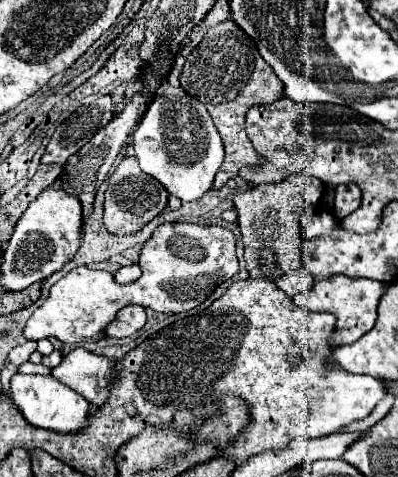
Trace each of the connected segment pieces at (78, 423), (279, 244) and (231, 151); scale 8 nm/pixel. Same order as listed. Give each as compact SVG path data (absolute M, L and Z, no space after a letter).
M15 374L9 382L11 386L11 398L17 404L17 408L23 412L25 420L33 426L47 428L53 432L77 432L79 428L85 428L85 418L89 412L89 402L71 388L67 388L63 382L53 378L51 374Z
M291 176L279 184L267 184L247 190L245 194L237 194L233 198L237 208L237 226L243 234L245 244L245 264L249 278L265 278L261 264L261 250L271 250L275 256L275 264L283 272L275 278L275 286L281 288L287 296L295 296L311 288L311 274L301 264L301 234L299 234L299 218L301 214L323 198L323 184L311 176Z
M231 18L211 26L199 46L187 56L179 80L191 96L205 104L225 144L227 154L211 188L219 190L227 180L235 178L243 166L261 166L263 158L245 134L245 112L253 104L279 100L283 96L283 82L275 78L271 66L267 66L267 62L259 56L255 42L247 38L247 34L235 22L231 22Z

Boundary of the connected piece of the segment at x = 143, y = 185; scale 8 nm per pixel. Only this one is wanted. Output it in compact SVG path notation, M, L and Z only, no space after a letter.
M123 158L123 162L115 168L115 172L109 178L109 186L105 192L105 216L103 224L111 234L123 236L131 234L139 228L143 228L149 220L159 216L159 212L167 206L167 190L155 182L155 178L141 172L137 158Z

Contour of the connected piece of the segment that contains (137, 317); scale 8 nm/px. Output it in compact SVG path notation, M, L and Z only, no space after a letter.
M125 306L117 312L115 320L107 324L107 330L105 330L105 336L109 338L127 338L135 332L139 332L141 328L139 326L145 326L145 320L147 320L147 314L145 314L145 308L143 306Z

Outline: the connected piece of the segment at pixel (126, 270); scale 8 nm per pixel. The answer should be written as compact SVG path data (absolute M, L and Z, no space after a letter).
M131 264L131 266L123 266L114 274L114 279L119 284L128 284L137 280L142 274L138 264Z

